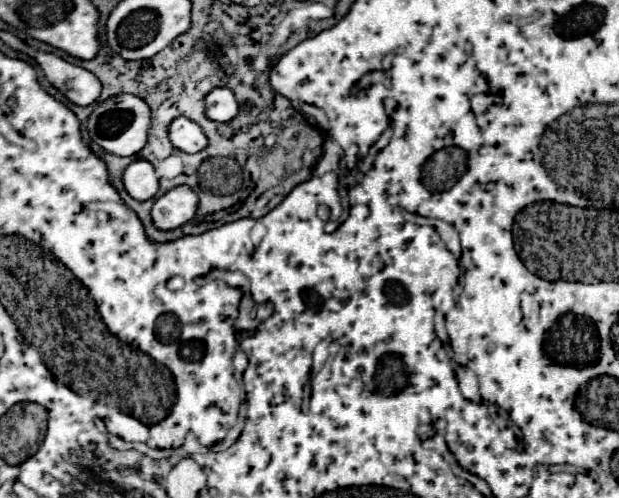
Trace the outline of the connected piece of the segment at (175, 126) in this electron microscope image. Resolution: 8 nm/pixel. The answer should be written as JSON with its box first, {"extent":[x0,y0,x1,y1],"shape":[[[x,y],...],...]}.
{"extent":[169,117,209,153],"shape":[[[177,117],[169,125],[169,139],[177,149],[185,153],[199,153],[209,145],[203,129],[187,117]]]}

